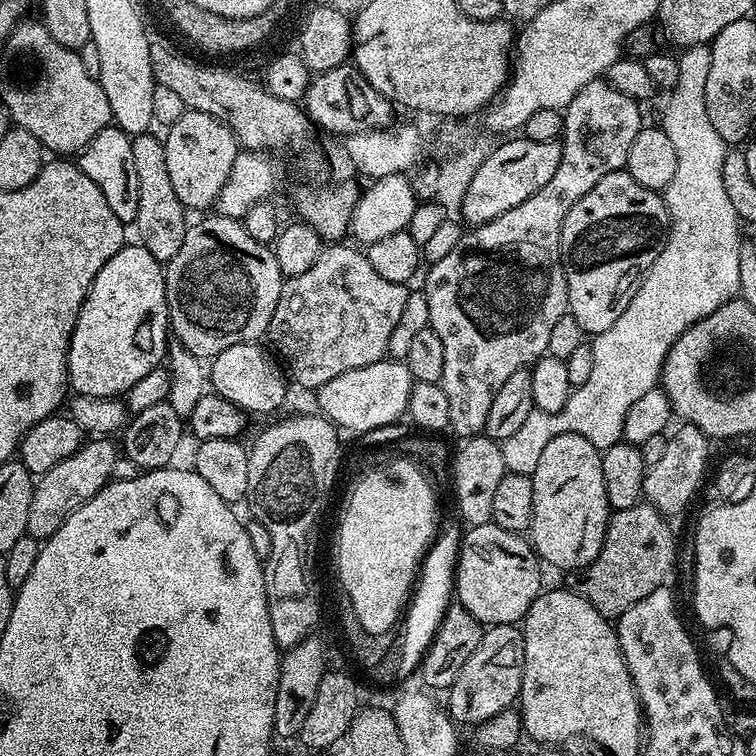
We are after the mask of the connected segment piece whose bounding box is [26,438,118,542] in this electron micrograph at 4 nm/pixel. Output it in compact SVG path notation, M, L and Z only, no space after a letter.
M92 438L80 445L78 451L70 454L54 470L46 470L46 474L35 481L32 497L30 498L30 518L26 518L28 527L27 535L41 542L49 540L57 530L98 490L112 480L114 462L118 455L118 448L112 445L113 441L108 438Z

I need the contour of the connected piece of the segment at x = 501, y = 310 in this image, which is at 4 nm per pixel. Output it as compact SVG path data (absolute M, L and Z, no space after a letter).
M601 78L582 86L582 90L578 90L578 94L574 94L568 107L563 109L562 162L558 166L558 170L554 170L554 178L550 178L550 182L546 182L546 186L542 186L542 190L538 190L538 194L530 194L530 198L526 198L526 202L522 202L522 206L514 206L514 210L506 210L506 214L502 214L485 224L475 225L471 230L465 231L458 246L454 246L454 250L450 250L450 254L446 254L446 258L434 262L427 269L429 271L428 277L424 280L422 291L426 298L426 306L430 306L428 327L434 330L434 334L438 334L438 339L442 341L442 355L446 357L442 362L442 378L439 385L442 390L446 390L446 402L450 402L448 428L451 431L456 431L460 438L481 435L486 422L486 414L490 414L490 405L494 402L496 392L502 390L502 382L506 382L506 378L510 378L510 374L514 374L514 370L528 368L547 353L554 322L558 322L558 318L562 318L568 312L568 283L566 282L564 265L560 262L562 222L566 222L566 214L570 214L570 206L574 206L574 202L578 202L578 198L590 194L590 190L594 190L594 186L598 186L598 182L602 182L602 178L606 178L606 174L614 174L627 165L630 148L642 127L640 108L641 105L637 101L622 94L622 90L618 90L608 83L607 79Z

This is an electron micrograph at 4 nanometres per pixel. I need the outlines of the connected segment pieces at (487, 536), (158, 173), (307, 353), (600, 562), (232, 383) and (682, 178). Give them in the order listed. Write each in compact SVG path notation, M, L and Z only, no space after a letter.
M491 522L473 524L467 531L463 533L460 550L456 557L454 569L455 599L462 606L466 606L466 610L470 610L470 614L474 614L474 618L478 618L485 626L494 624L519 625L542 591L542 585L540 585L542 561L536 555L536 549L521 533L511 532Z
M146 131L132 137L134 167L138 174L138 218L134 231L140 235L137 236L138 243L143 248L150 250L150 254L154 254L156 260L167 262L170 258L174 258L174 254L178 254L189 221L184 220L185 206L182 202L178 202L178 194L174 194L174 186L170 182L164 141L159 135L157 137L152 135L151 131Z
M336 242L323 247L310 270L285 279L267 330L268 338L274 341L277 348L275 351L284 361L291 379L309 390L320 388L347 370L360 369L383 359L388 350L390 333L406 306L409 289L379 277L361 249L346 245L344 242Z
M641 502L629 508L617 508L608 517L608 529L598 558L589 564L582 595L603 616L619 618L634 602L661 587L676 560L676 540L668 529L669 521L653 504Z
M258 342L238 343L220 351L211 359L209 367L213 391L250 414L264 414L278 409L286 398L288 378L279 359L269 352Z
M698 44L687 49L679 57L680 77L675 88L671 89L668 105L664 108L662 129L677 154L677 165L674 178L662 189L664 205L668 211L668 241L664 244L662 254L654 258L641 280L634 298L630 298L630 306L622 310L622 318L610 326L610 330L595 333L591 337L592 353L594 354L594 370L590 370L590 378L584 384L573 387L572 396L561 412L532 411L522 422L521 428L510 438L500 444L504 467L507 471L523 476L531 476L536 468L538 458L550 442L558 434L573 432L595 448L605 449L621 443L624 434L626 414L630 414L630 406L646 394L646 390L657 387L661 383L664 363L674 346L674 342L690 326L694 326L702 318L714 314L726 301L737 299L740 283L738 282L738 262L740 261L740 228L742 221L734 214L734 205L726 195L722 183L722 162L729 149L724 140L710 126L710 114L706 114L706 77L710 75L711 47Z

